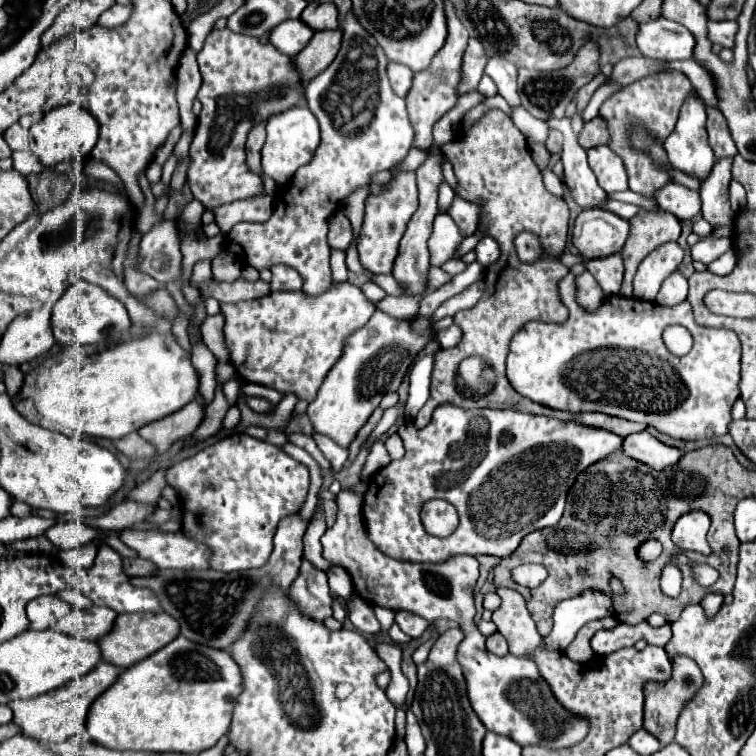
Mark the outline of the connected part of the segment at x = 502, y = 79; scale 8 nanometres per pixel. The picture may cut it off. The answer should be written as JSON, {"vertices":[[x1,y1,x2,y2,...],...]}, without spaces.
{"vertices":[[488,58,486,74,494,80,498,86,498,94,510,104,520,106,520,96,516,88,516,66,514,64,502,64,500,58]]}

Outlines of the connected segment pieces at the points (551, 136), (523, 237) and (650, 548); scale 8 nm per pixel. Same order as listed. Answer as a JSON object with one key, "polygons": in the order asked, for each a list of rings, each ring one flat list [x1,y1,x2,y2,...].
{"polygons":[[[550,130,548,132,548,138,546,138,546,148,556,154,562,150,562,134,558,130]],[[520,232,514,238,514,246,518,252,518,258,522,262,534,262,536,258,544,258,544,250,540,246,540,240,530,232]],[[646,540,638,548,638,558,642,560,644,566,650,564,650,562,654,562,660,554,662,554,662,544,658,540]]]}

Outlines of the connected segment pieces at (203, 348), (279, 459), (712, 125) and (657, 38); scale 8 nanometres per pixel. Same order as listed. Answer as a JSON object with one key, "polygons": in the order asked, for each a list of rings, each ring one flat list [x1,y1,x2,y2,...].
{"polygons":[[[190,336,190,344,192,344,192,364,200,372,200,396,204,398,206,404,210,404,214,398,214,388,218,384,216,382,216,358,202,340,194,340]],[[232,434,170,466,166,470,166,482,178,492,182,502,182,532,188,534,188,538,204,542,212,550,212,568,220,572,234,572,260,568,268,562,278,522,284,516,294,514,306,500,310,472,308,466,296,462,278,446,248,434]],[[706,106,706,116,708,144,714,148,716,158,736,156,738,150,736,150,736,144,734,144,734,140,730,136,730,130,728,130,724,114,714,106]],[[666,18,640,24,636,42,642,56,668,62,688,60,694,50,694,36,684,26]]]}

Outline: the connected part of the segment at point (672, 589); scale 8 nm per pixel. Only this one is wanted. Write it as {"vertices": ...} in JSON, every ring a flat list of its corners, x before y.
{"vertices":[[684,554,675,556,672,563,665,566,661,575,662,590,670,596,678,596,681,591,682,574,678,564,685,564,688,558]]}

